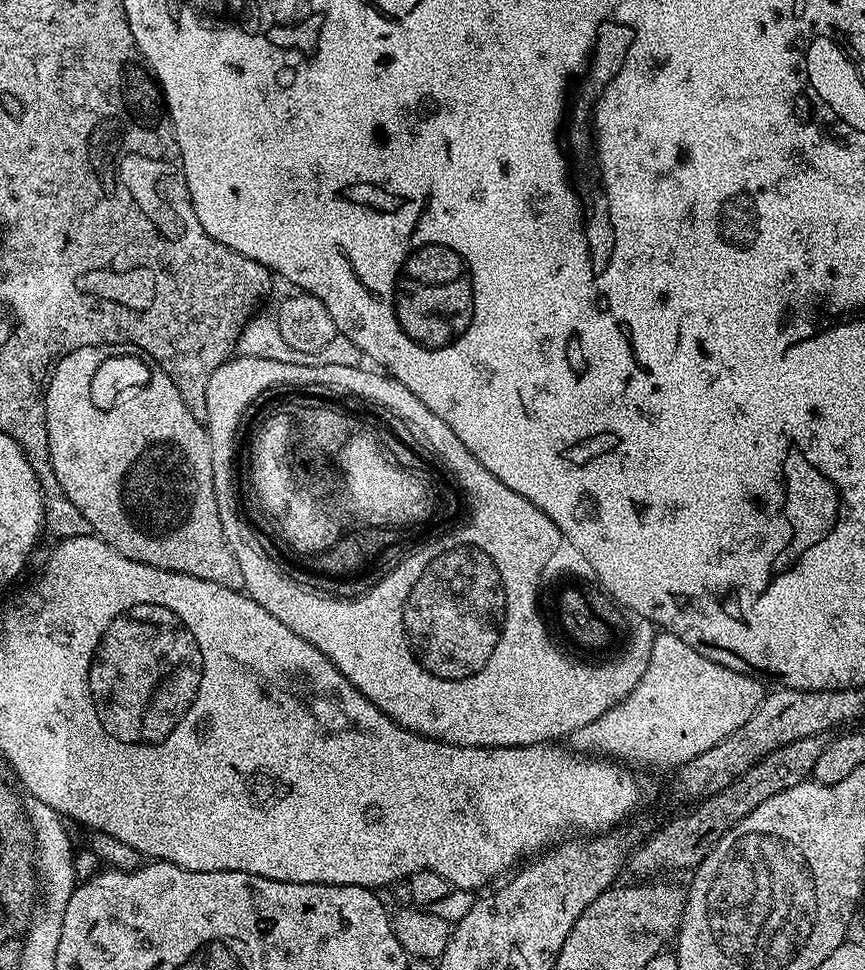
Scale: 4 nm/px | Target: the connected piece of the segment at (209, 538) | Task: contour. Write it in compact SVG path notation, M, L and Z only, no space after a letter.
M95 344L82 346L60 360L55 361L54 367L46 381L44 390L44 409L46 410L46 430L52 469L70 502L82 510L82 514L92 523L92 530L111 548L118 550L126 558L134 562L149 564L167 572L186 574L194 578L202 578L206 582L218 582L218 586L226 586L226 590L244 592L242 569L234 559L234 550L226 542L226 534L222 530L222 518L218 518L218 498L214 494L214 466L210 458L210 438L207 427L201 417L190 414L186 402L182 402L182 394L178 394L178 386L162 370L155 360L144 355L131 344Z

